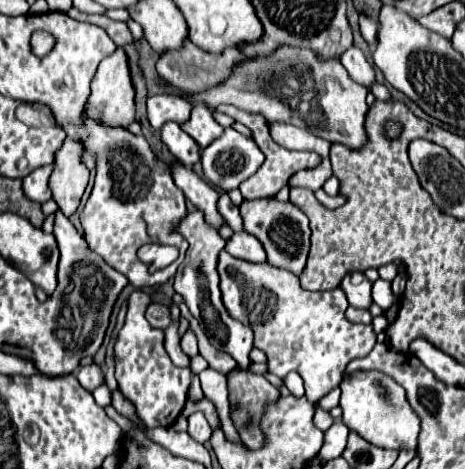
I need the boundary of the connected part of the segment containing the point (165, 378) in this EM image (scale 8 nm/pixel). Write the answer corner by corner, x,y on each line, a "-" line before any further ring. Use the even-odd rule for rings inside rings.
135,291
127,305
125,323
115,339
115,379
119,383
119,391
133,401
139,417
147,423
147,427
171,427
185,407
187,387
191,383
191,369
179,369
171,363
165,351
165,335
149,325
145,319
145,309
151,303
149,295
143,291

